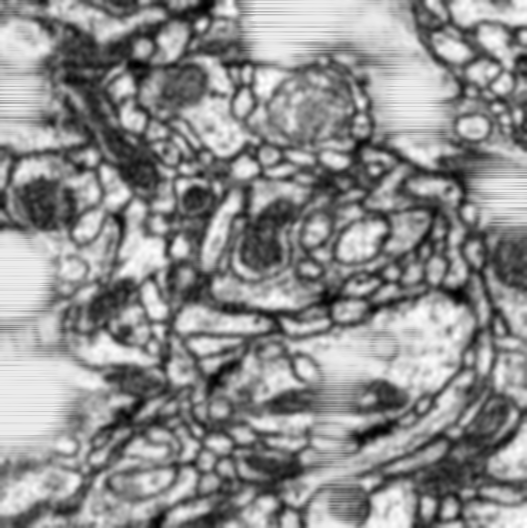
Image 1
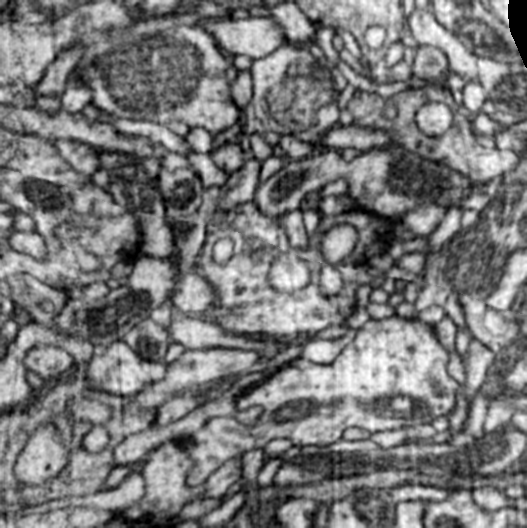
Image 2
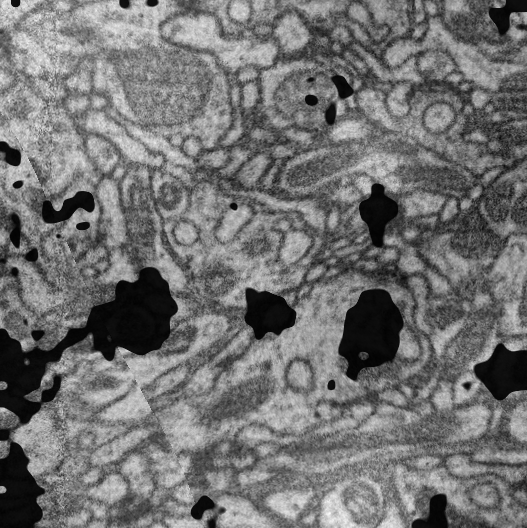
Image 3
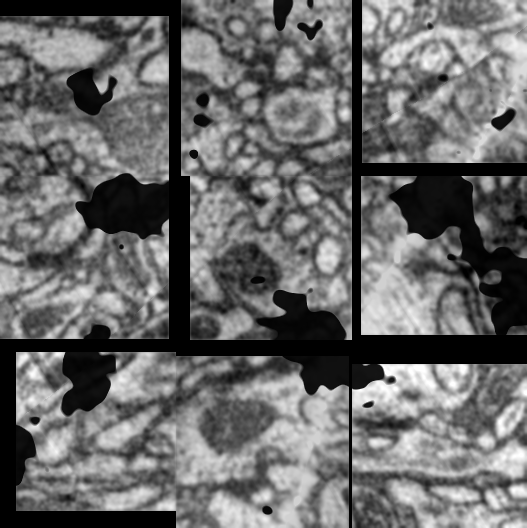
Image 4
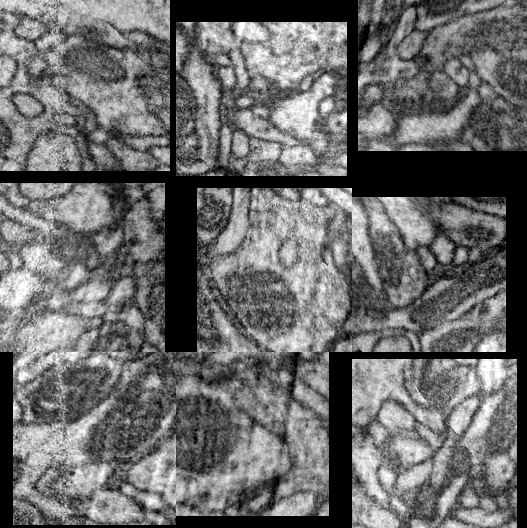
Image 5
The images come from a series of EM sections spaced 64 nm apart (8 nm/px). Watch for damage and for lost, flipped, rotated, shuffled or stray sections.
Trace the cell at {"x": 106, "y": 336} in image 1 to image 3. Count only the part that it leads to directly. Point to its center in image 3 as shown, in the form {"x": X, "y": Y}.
{"x": 102, "y": 382}

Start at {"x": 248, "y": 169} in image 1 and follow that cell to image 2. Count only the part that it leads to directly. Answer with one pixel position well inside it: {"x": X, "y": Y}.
{"x": 234, "y": 158}

